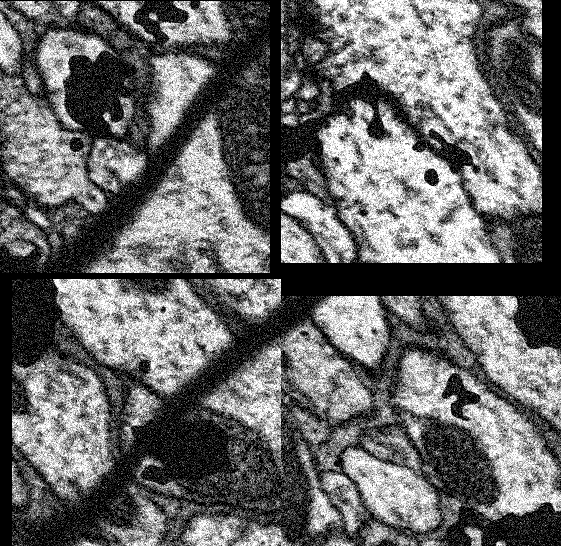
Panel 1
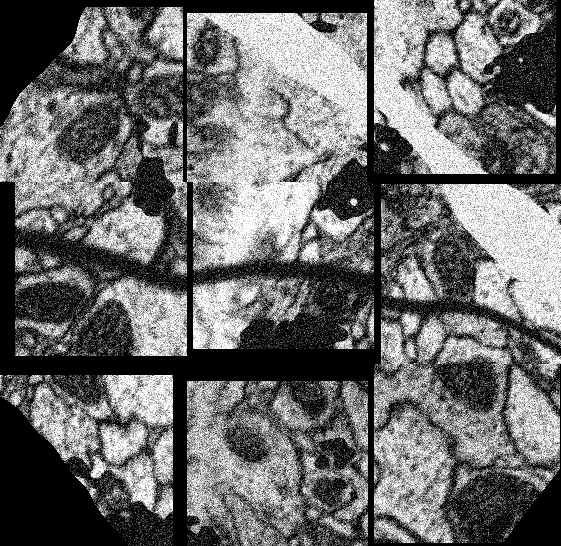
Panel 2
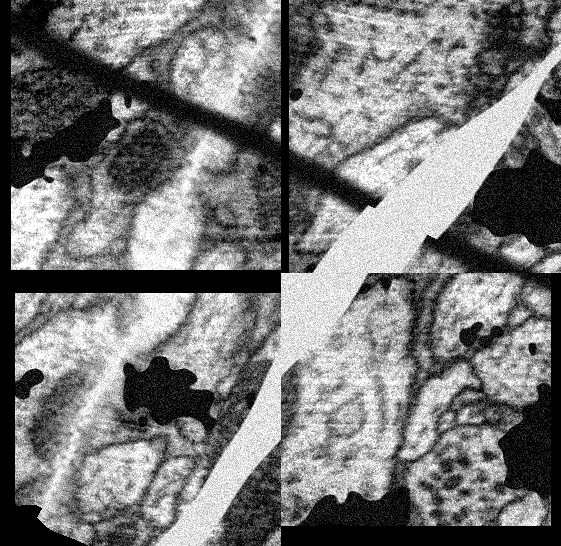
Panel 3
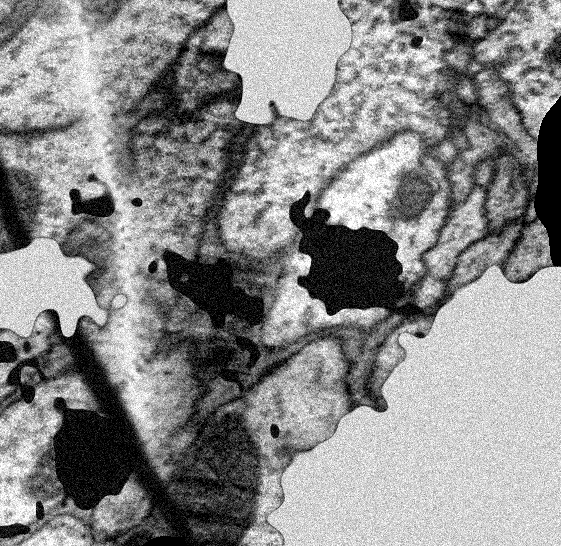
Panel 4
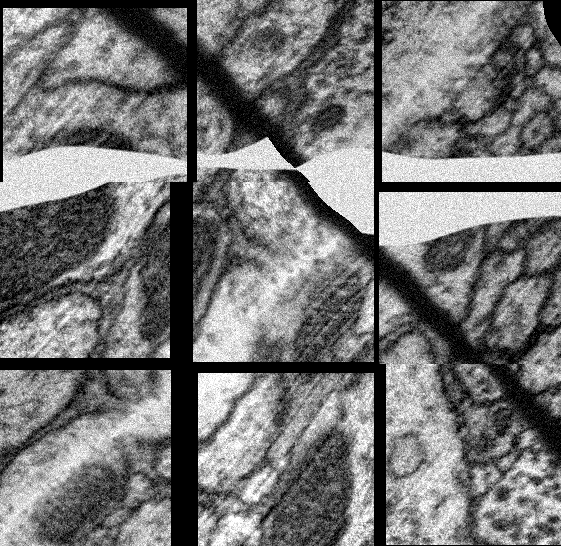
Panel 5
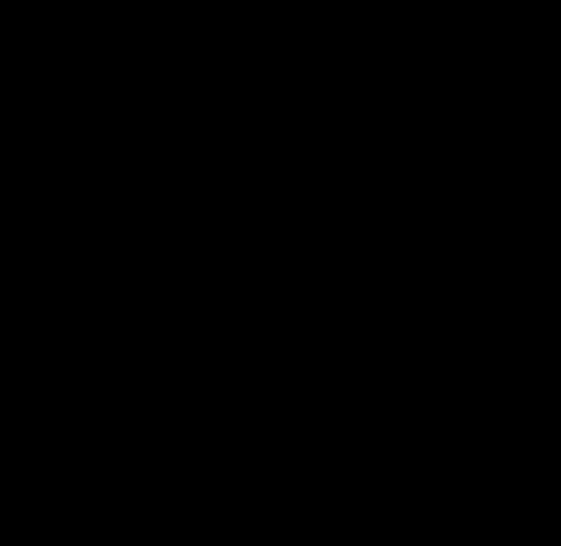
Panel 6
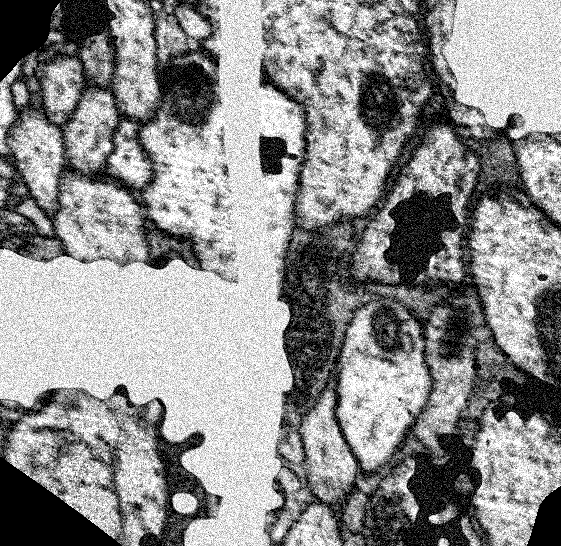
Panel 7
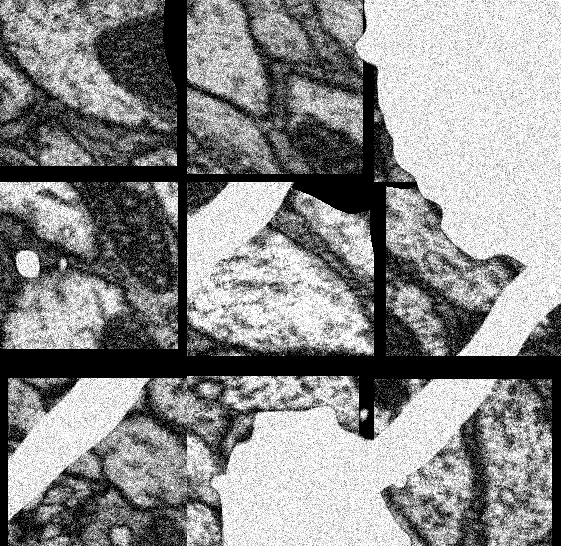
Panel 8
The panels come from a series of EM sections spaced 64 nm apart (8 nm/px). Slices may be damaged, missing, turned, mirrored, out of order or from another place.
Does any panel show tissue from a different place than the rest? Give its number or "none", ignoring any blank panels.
2

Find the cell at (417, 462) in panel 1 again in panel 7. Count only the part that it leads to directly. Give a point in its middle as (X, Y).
(355, 509)

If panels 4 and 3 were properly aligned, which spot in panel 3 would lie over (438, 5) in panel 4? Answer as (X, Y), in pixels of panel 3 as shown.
(481, 4)

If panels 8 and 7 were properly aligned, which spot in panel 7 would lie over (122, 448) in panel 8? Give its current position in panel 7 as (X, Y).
(90, 217)

